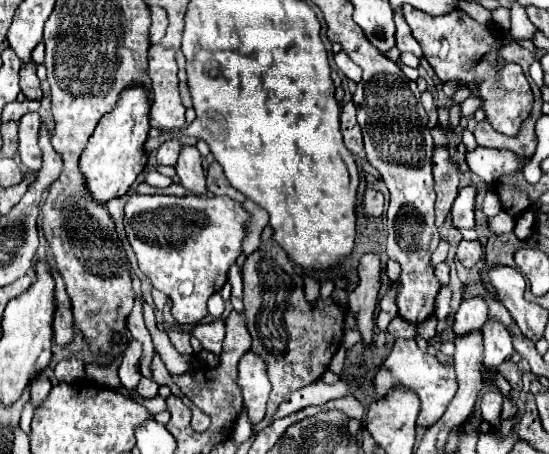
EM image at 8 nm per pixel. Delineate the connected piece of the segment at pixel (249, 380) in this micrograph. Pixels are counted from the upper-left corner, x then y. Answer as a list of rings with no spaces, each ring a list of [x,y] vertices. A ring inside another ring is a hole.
[[[246,352],[238,364],[236,384],[242,390],[250,424],[258,424],[266,414],[266,402],[270,394],[270,380],[266,376],[264,360],[254,352]]]

